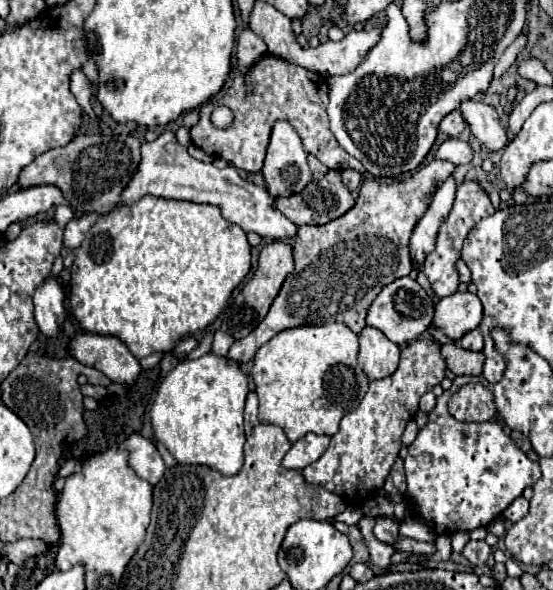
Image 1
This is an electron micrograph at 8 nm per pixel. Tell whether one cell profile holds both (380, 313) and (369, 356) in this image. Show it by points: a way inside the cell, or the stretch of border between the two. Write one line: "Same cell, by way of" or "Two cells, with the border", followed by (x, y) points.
Two cells, with the border (367, 326), (379, 329), (390, 341), (393, 341), (401, 348)

